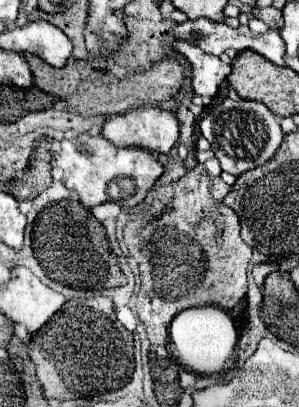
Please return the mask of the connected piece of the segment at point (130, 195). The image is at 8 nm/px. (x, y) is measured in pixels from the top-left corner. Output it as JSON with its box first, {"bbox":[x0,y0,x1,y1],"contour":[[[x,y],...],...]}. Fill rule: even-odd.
{"bbox":[55,134,163,208],"contour":[[[79,134],[77,138],[63,140],[55,162],[63,170],[63,182],[77,192],[77,198],[85,208],[93,208],[103,202],[115,202],[127,208],[137,206],[153,182],[163,174],[163,166],[149,150],[137,146],[117,148],[103,136],[91,134]]]}

